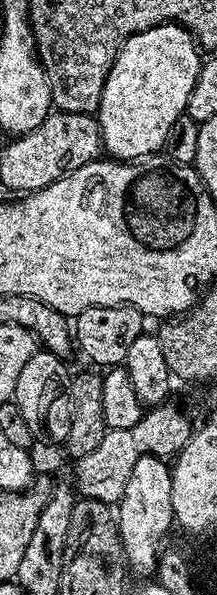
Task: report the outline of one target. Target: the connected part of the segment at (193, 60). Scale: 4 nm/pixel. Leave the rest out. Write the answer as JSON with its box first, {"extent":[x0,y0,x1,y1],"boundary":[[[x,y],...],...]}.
{"extent":[97,24,201,162],"boundary":[[[158,24],[144,32],[133,34],[124,42],[123,49],[117,54],[107,75],[97,113],[103,152],[110,159],[120,162],[142,160],[156,155],[166,145],[169,129],[179,116],[186,113],[189,94],[193,94],[201,63],[198,51],[200,49],[195,37],[182,24]]]}

